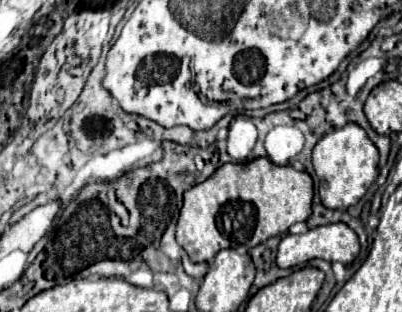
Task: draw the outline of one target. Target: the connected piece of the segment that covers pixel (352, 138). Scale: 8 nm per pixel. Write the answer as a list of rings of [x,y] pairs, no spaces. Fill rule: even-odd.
[[[345,124],[343,128],[325,134],[313,148],[313,166],[319,178],[319,196],[323,206],[347,210],[349,206],[357,204],[377,178],[377,164],[379,152],[359,124]]]

